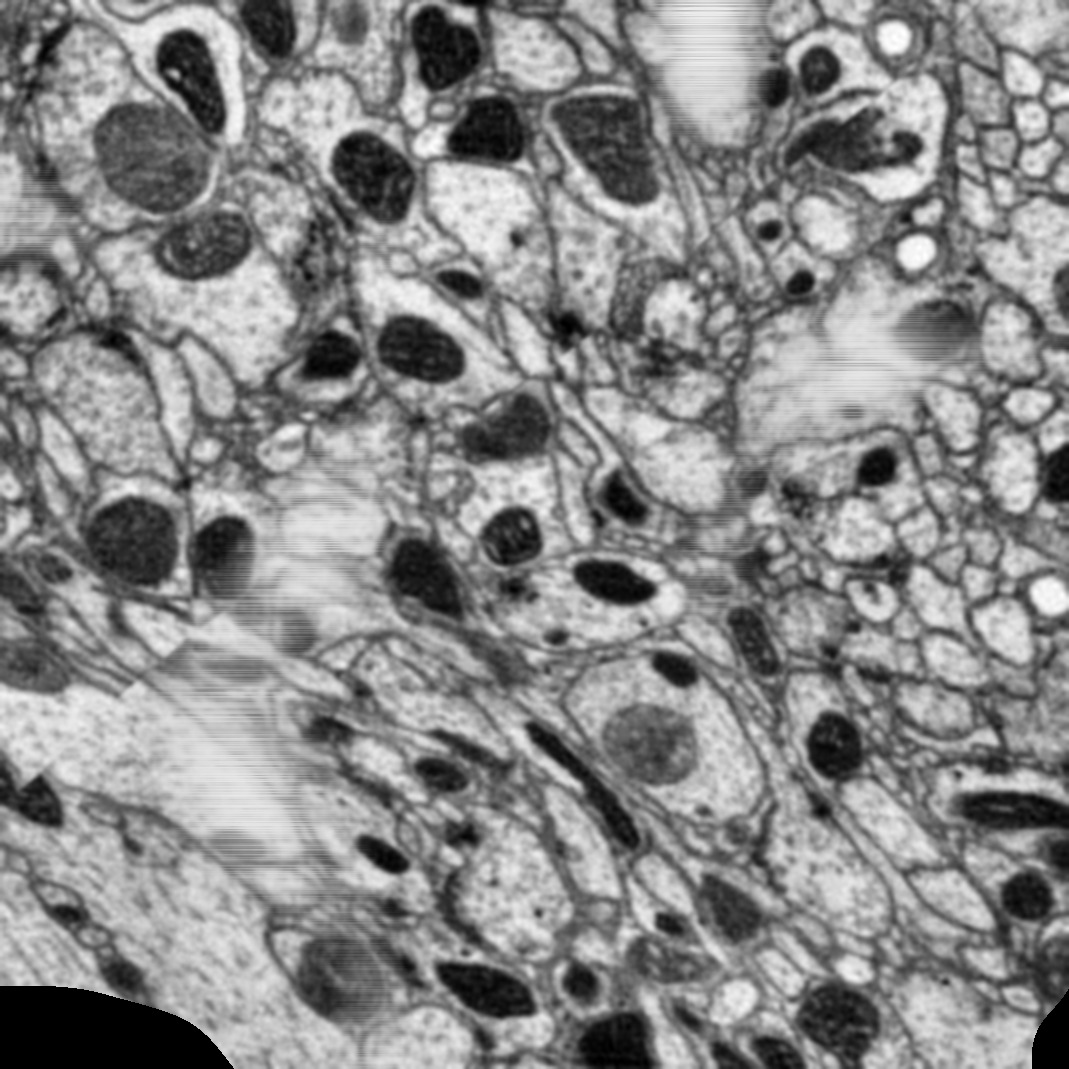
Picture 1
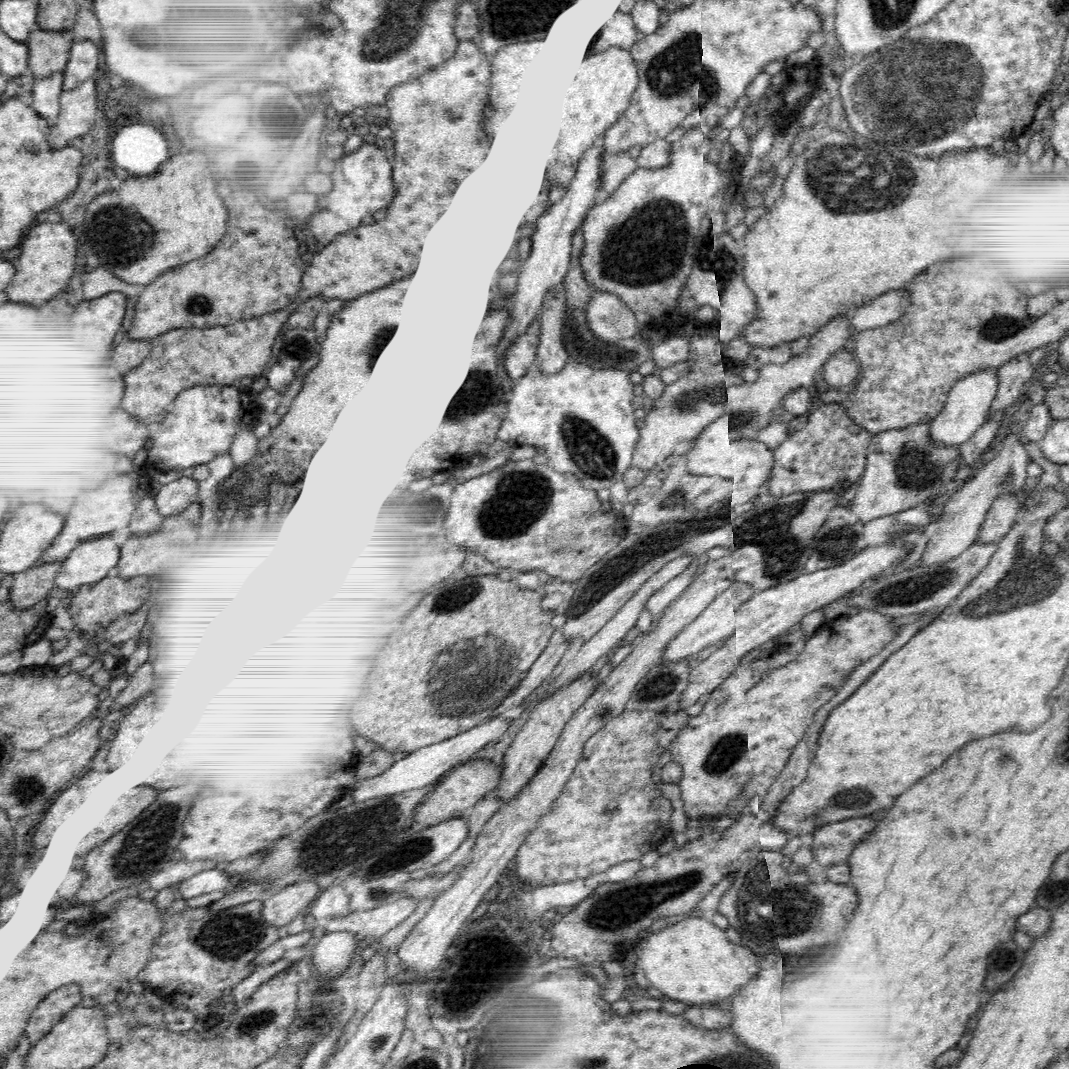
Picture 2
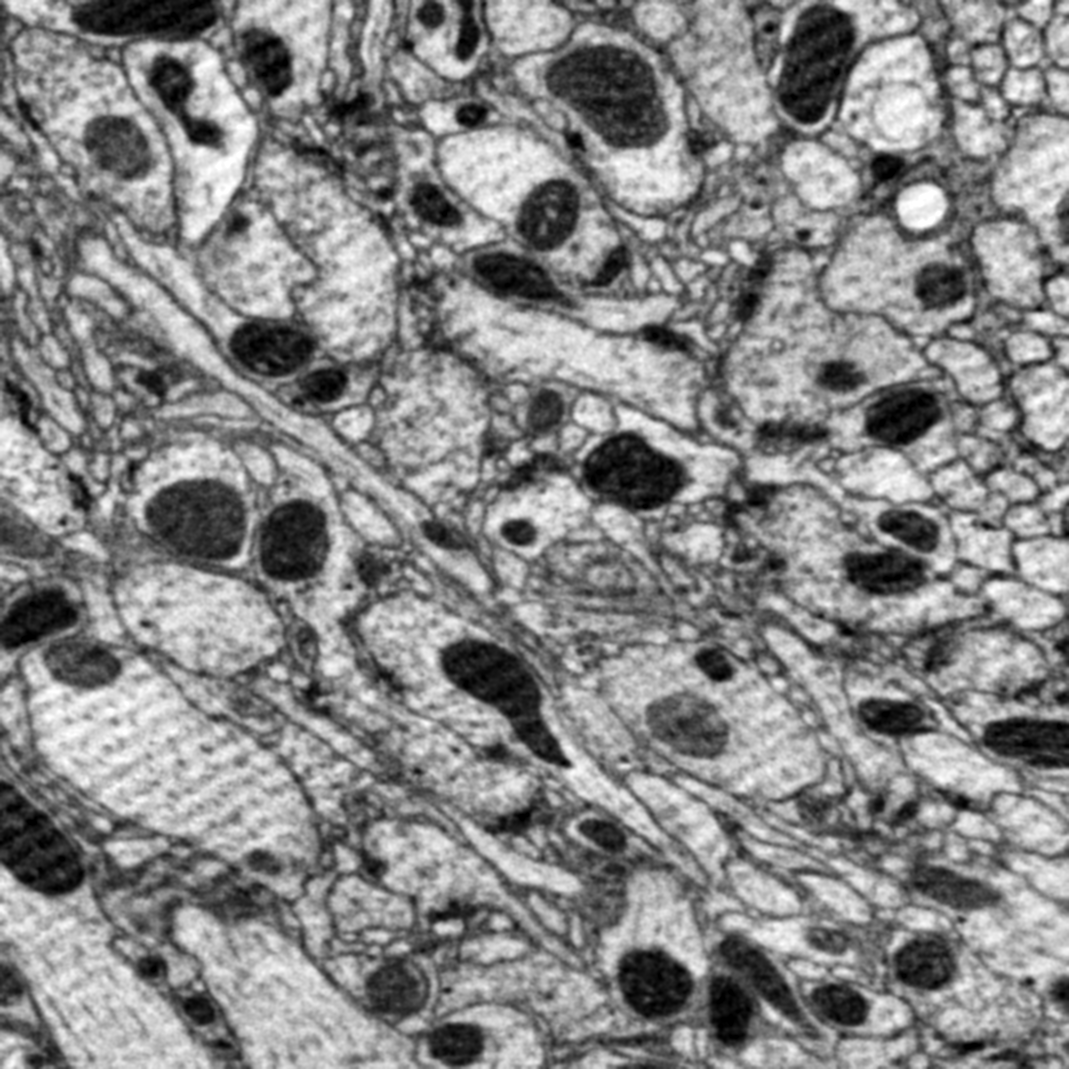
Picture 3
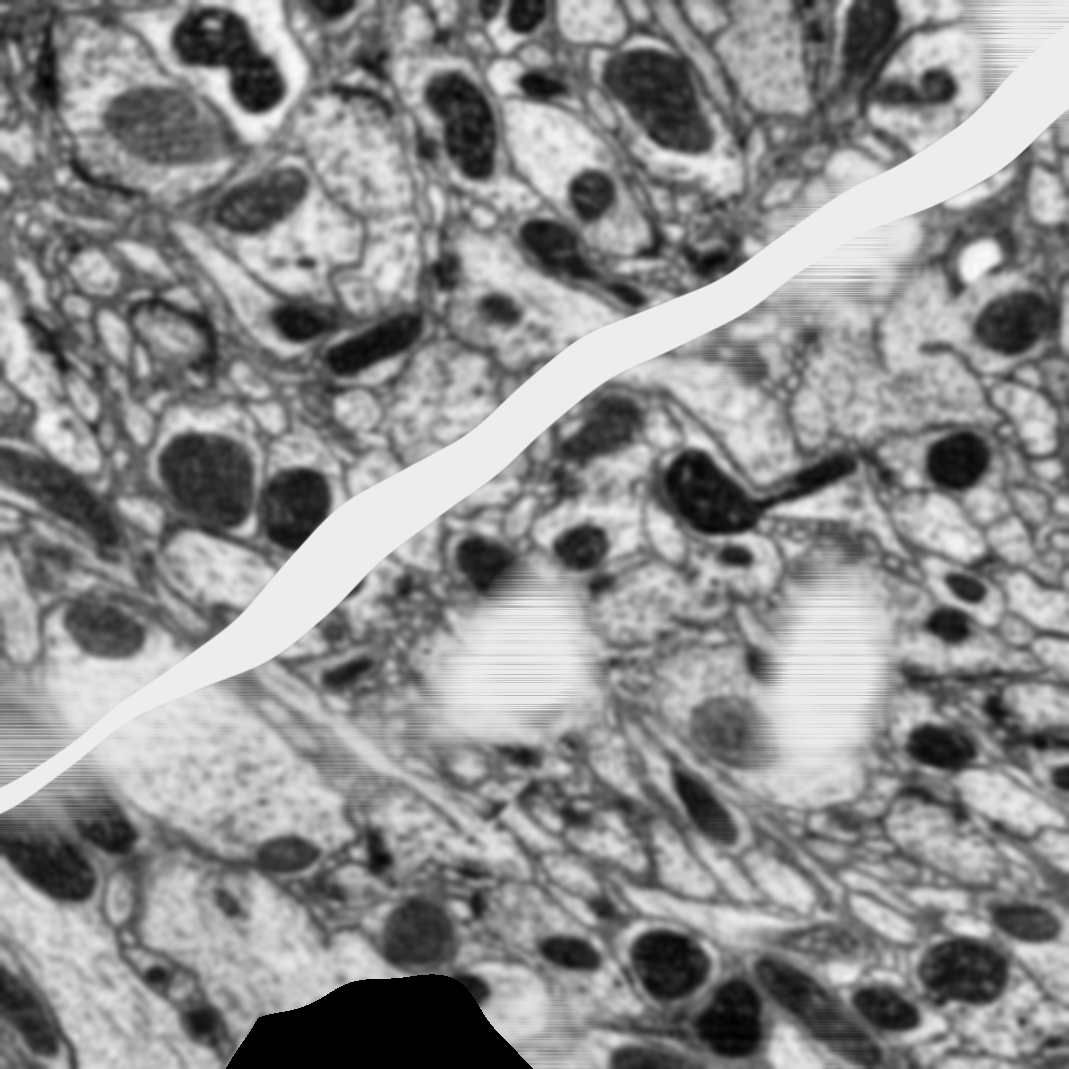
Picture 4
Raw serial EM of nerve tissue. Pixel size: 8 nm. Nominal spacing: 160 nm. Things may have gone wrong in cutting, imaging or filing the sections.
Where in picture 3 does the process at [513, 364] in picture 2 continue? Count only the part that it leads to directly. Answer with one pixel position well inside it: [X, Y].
[592, 410]

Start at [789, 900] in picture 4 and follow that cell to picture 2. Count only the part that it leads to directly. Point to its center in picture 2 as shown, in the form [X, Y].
[464, 786]

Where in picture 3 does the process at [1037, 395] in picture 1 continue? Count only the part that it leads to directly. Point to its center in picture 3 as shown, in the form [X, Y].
[1021, 348]

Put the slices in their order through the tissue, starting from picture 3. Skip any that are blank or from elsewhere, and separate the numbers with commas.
3, 4, 1, 2

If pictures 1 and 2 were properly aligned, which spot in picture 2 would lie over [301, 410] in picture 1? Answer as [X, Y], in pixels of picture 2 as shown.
[763, 352]

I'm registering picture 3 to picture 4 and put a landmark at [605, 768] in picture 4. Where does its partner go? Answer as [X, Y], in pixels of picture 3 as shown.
[564, 774]

